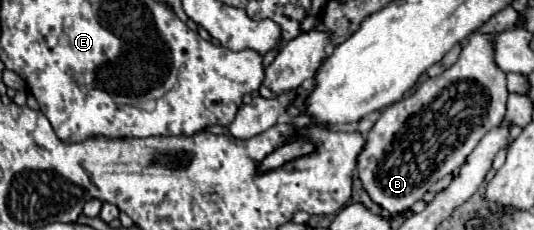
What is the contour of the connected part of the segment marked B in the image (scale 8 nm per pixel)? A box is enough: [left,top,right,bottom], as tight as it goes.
[358,31,508,213]

